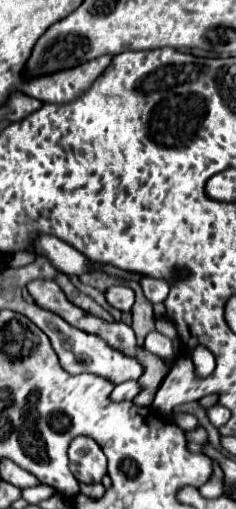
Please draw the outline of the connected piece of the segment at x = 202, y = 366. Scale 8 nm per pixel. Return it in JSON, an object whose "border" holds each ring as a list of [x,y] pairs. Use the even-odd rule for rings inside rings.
{"border":[[[197,345],[191,353],[191,359],[195,366],[197,377],[207,377],[215,369],[215,357],[211,351],[207,351],[203,345]]]}

